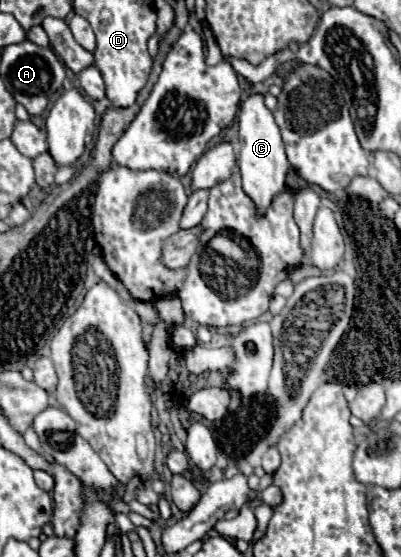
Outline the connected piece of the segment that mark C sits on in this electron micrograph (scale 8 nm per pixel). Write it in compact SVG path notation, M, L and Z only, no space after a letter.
M250 94L240 104L238 124L240 124L238 168L240 168L240 174L242 174L242 188L252 198L258 216L264 216L264 212L272 204L274 196L286 190L286 176L288 176L290 164L286 160L284 142L282 142L282 136L280 136L280 130L274 122L272 112L264 106L262 94Z

